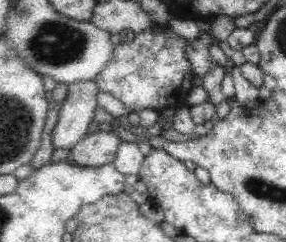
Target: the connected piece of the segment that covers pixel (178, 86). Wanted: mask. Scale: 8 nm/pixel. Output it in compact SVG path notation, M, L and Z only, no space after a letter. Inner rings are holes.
M151 25L147 31L139 31L131 41L121 41L115 45L113 55L105 69L99 71L99 75L93 79L97 91L103 91L115 99L119 99L129 113L141 113L145 109L151 111L165 111L165 109L179 109L185 103L185 97L195 89L195 71L191 67L191 61L187 61L187 47L189 41L177 37L169 27L161 29L161 25Z

